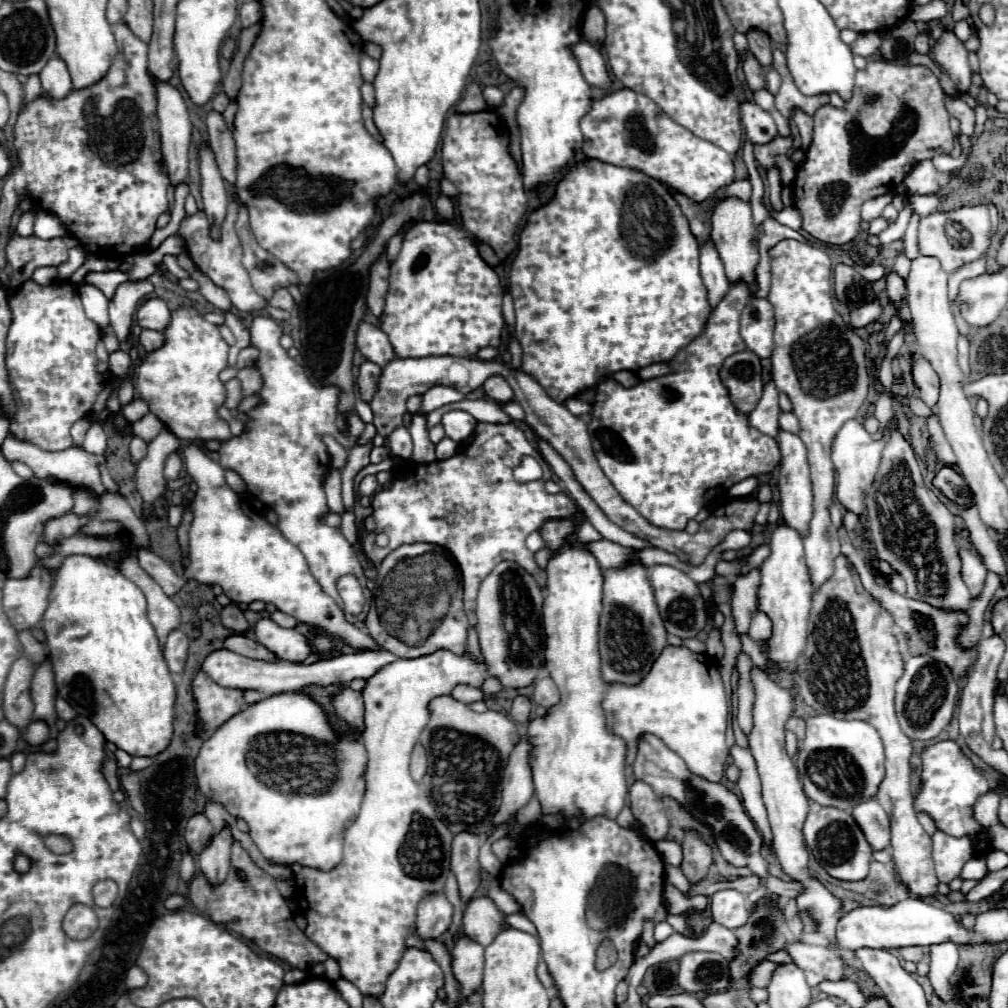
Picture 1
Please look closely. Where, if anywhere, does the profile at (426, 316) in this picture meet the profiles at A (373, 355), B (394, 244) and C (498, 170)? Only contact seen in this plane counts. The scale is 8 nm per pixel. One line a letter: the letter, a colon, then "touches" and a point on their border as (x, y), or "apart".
A: touches (389, 340)
B: touches (400, 247)
C: touches (468, 231)

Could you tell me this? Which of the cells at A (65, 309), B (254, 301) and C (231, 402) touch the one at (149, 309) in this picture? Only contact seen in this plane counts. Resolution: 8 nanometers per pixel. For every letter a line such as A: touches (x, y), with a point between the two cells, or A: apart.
A: apart
B: apart
C: apart

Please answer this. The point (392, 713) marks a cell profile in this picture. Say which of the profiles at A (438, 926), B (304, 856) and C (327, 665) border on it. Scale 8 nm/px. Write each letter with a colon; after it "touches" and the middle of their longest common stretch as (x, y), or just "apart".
A: touches (418, 905)
B: touches (357, 814)
C: touches (382, 668)

